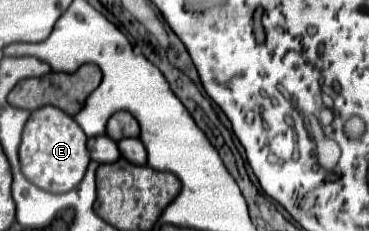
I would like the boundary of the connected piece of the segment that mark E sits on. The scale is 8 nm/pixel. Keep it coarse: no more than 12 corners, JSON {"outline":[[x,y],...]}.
{"outline":[[55,106],[23,128],[23,176],[69,192],[89,164],[85,132]]}

